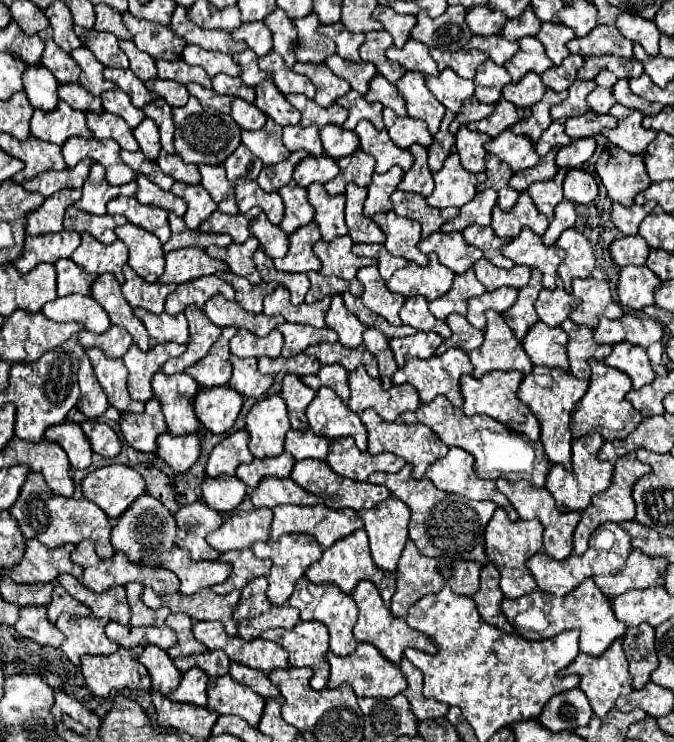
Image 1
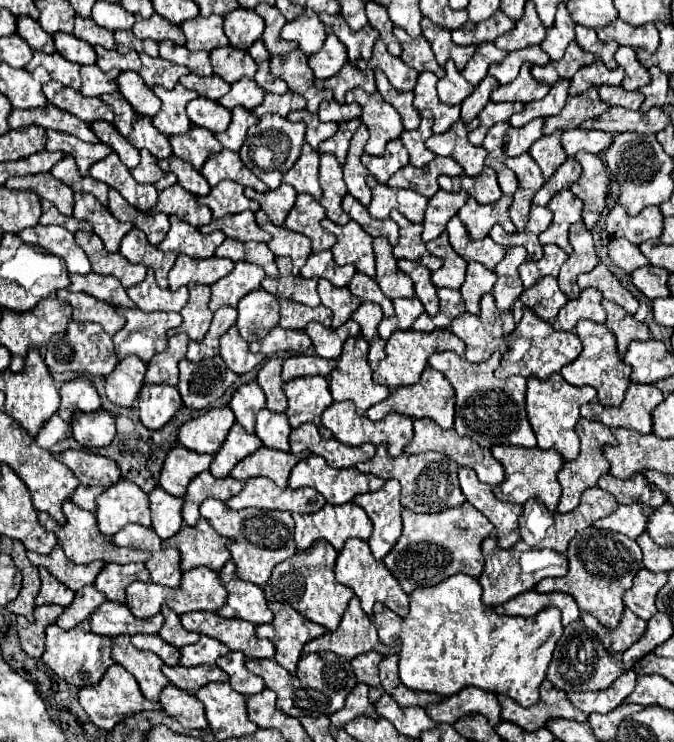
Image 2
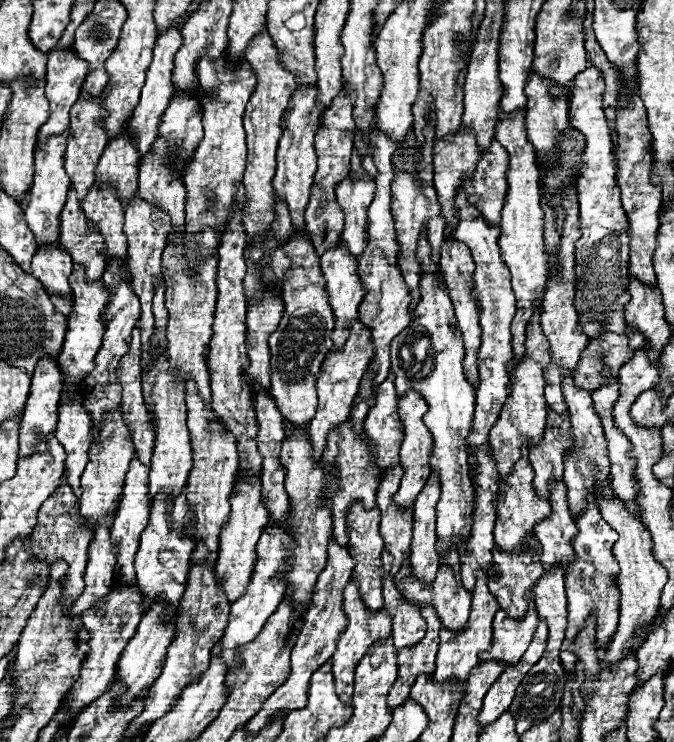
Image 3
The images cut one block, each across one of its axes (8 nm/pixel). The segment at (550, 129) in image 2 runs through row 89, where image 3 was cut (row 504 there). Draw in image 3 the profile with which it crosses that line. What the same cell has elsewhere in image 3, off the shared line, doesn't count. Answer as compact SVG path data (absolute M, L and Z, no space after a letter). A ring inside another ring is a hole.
M590 498L588 500L588 510L576 520L578 524L578 534L572 540L572 548L576 550L576 560L570 564L568 574L566 574L566 594L568 594L568 628L566 628L566 638L562 642L562 664L568 672L574 672L576 666L576 654L570 652L572 640L578 636L578 632L584 628L586 620L592 616L596 620L594 636L596 636L596 646L604 650L608 642L612 640L616 628L618 628L618 604L620 604L620 592L618 586L612 582L612 576L618 572L618 564L612 554L612 546L618 540L618 534L602 520L598 504Z

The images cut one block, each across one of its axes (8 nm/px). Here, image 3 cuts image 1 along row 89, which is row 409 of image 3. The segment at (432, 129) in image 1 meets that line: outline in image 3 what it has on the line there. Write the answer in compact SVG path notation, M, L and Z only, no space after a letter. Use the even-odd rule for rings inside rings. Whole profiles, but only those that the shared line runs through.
M408 392L402 400L398 400L398 414L402 420L402 444L400 444L400 464L404 468L404 476L400 480L400 488L394 494L394 504L400 508L410 508L416 500L416 496L420 494L420 490L424 488L428 474L430 474L430 448L432 448L432 434L428 432L426 424L424 424L424 414L428 410L428 404L424 402L424 398L418 392Z

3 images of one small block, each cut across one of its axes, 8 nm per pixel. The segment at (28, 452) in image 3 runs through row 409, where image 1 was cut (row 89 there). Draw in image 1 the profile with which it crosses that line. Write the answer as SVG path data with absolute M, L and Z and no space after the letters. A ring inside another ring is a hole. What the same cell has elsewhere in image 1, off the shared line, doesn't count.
M40 66L40 68L28 68L22 76L24 80L24 92L30 98L30 104L34 108L52 112L56 110L56 104L60 102L58 98L58 82L52 76L52 72L48 72L48 68Z

